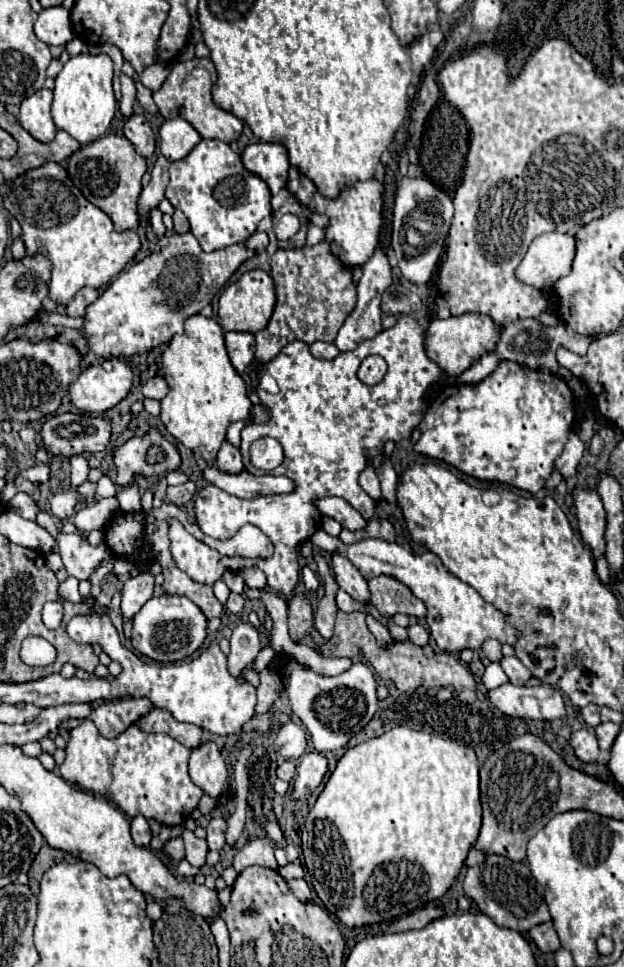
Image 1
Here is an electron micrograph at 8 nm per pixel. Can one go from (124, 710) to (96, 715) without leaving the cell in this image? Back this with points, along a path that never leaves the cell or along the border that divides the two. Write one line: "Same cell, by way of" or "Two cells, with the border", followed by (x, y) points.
Same cell, by way of (102, 711)

